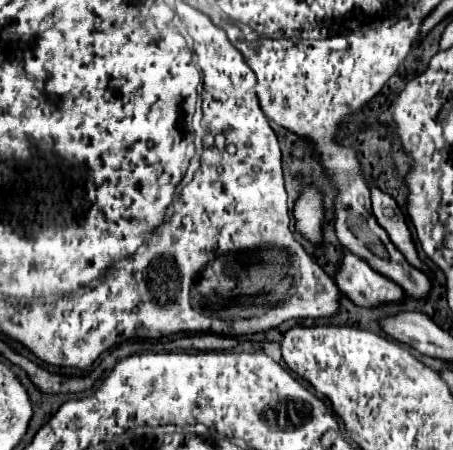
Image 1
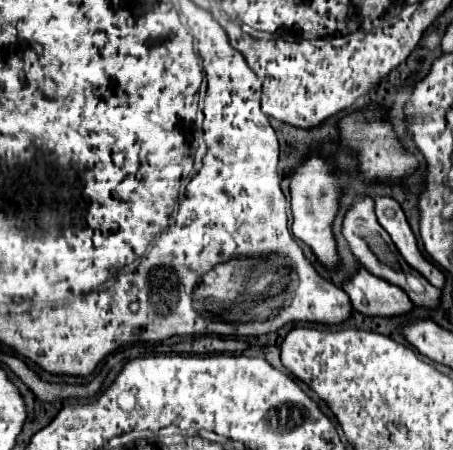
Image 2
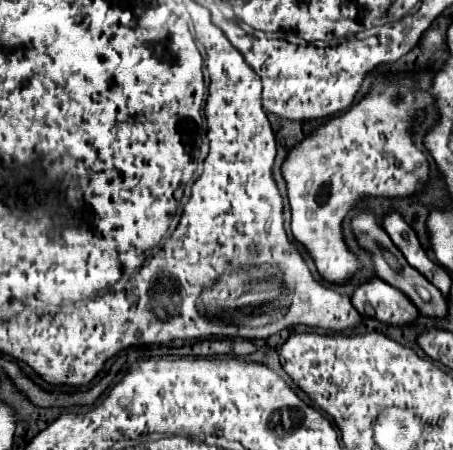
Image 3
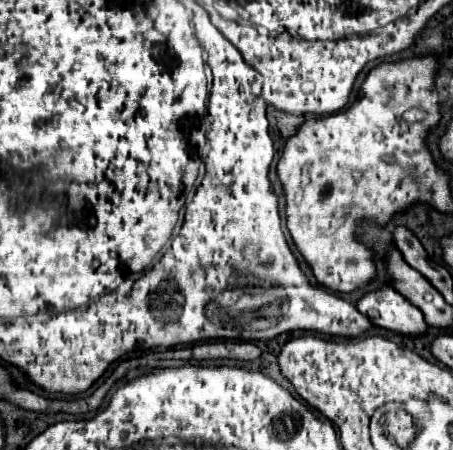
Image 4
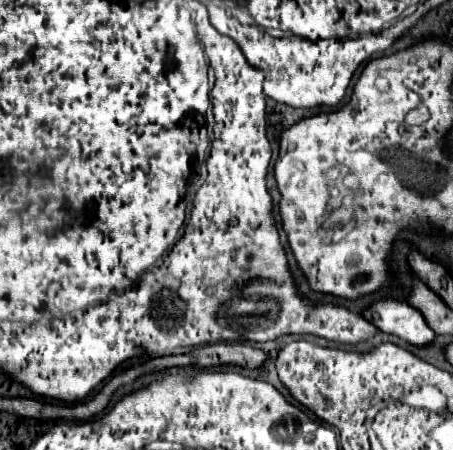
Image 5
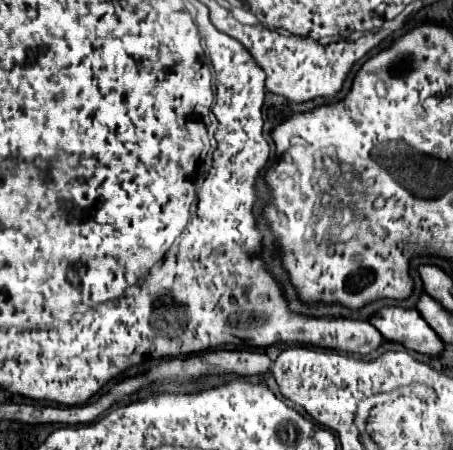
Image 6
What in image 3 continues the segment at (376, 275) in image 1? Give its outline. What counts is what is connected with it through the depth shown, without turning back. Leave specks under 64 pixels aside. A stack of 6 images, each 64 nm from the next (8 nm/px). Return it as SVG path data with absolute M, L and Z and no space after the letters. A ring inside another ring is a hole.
M380 278L362 282L352 294L352 304L362 316L386 324L406 324L418 316L418 308L408 300L408 296Z

